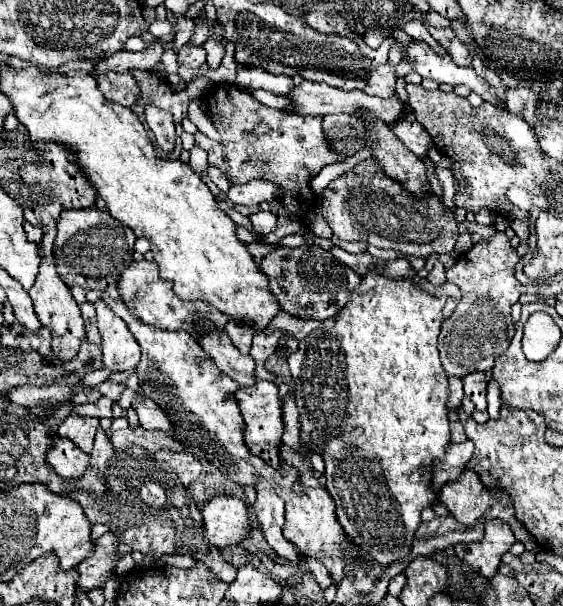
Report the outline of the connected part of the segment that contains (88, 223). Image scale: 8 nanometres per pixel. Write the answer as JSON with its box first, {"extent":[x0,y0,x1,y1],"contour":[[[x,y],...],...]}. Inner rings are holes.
{"extent":[54,207,134,303],"contour":[[[96,207],[90,209],[68,209],[60,213],[58,235],[54,241],[54,263],[58,275],[70,287],[76,303],[84,303],[84,293],[90,289],[108,291],[108,295],[118,295],[116,283],[126,267],[132,263],[134,233],[122,227],[110,213]]]}

